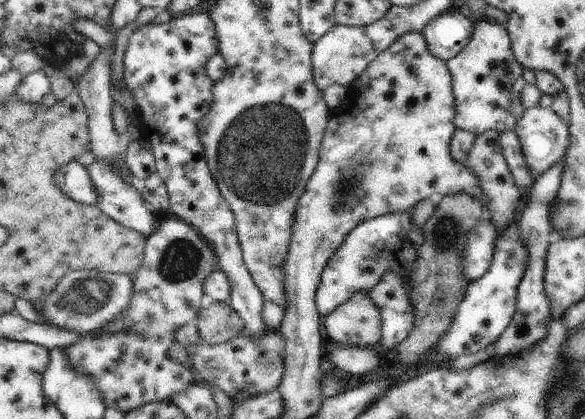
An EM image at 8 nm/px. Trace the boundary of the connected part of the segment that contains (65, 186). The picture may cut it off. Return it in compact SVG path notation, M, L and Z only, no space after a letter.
M72 160L53 174L53 183L69 199L84 205L95 205L98 195L92 186L86 167Z

